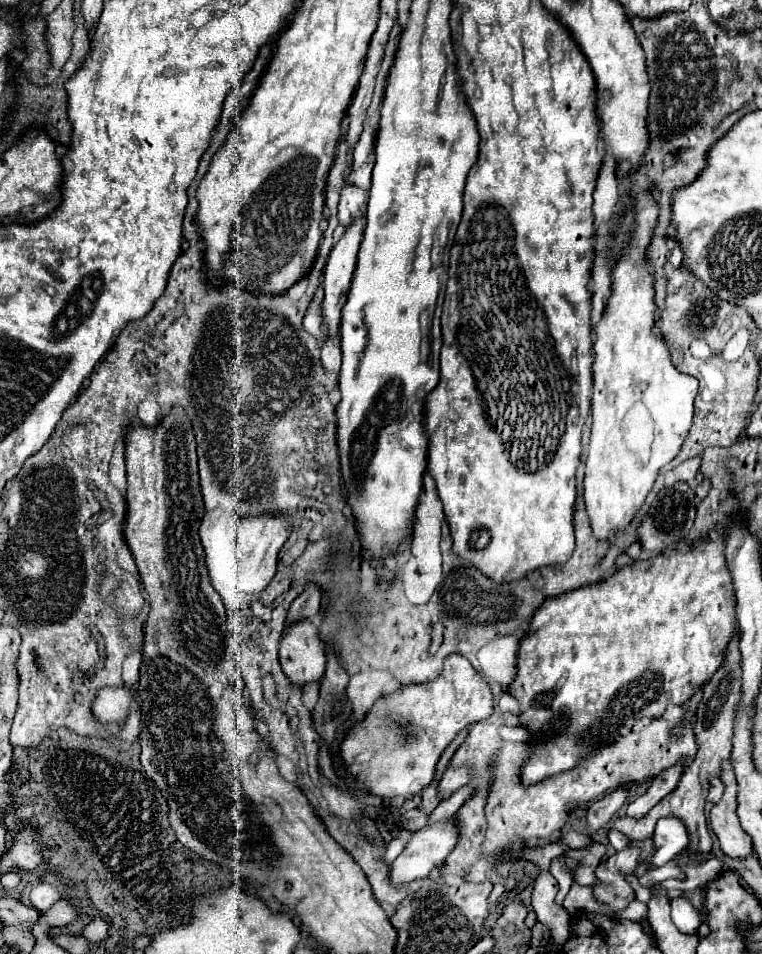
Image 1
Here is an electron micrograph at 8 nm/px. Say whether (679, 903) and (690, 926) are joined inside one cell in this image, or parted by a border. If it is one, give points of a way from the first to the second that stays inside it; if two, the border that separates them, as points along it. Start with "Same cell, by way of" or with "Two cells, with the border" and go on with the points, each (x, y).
Same cell, by way of (684, 915)

